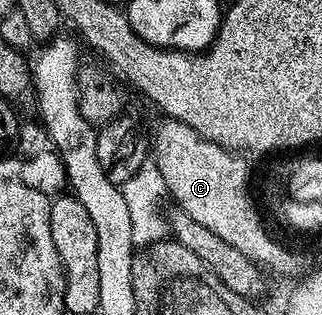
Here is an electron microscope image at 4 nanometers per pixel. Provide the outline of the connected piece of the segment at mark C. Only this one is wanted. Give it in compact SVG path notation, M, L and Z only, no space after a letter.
M167 117L161 118L159 121L161 123L156 127L156 136L151 136L150 139L150 151L158 169L161 170L167 194L171 201L173 199L176 202L175 206L179 210L185 211L190 217L194 217L194 221L198 221L198 225L210 229L210 233L222 237L222 241L226 241L226 245L234 245L234 249L238 249L238 253L246 253L246 257L250 257L253 263L261 268L269 267L276 275L295 276L299 269L299 261L289 258L289 255L284 254L279 247L268 242L268 239L261 235L260 227L257 226L256 215L253 214L247 197L250 180L248 180L248 167L243 163L245 160L235 151L227 151L224 147L214 145L214 141L206 141L206 137L194 133L194 129L190 129L190 125L182 125L182 121Z

